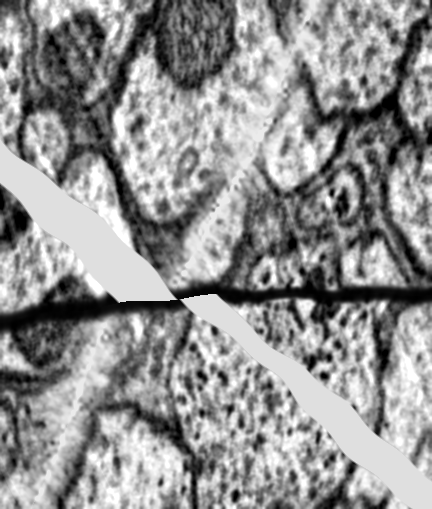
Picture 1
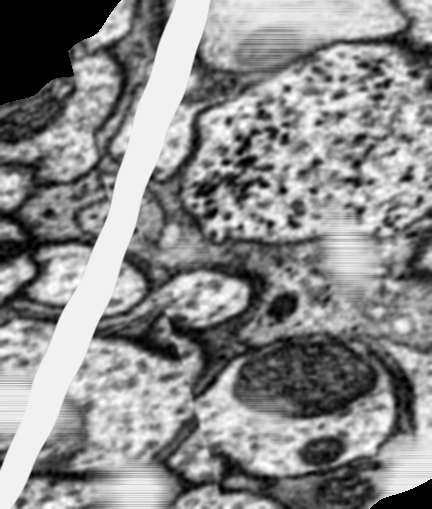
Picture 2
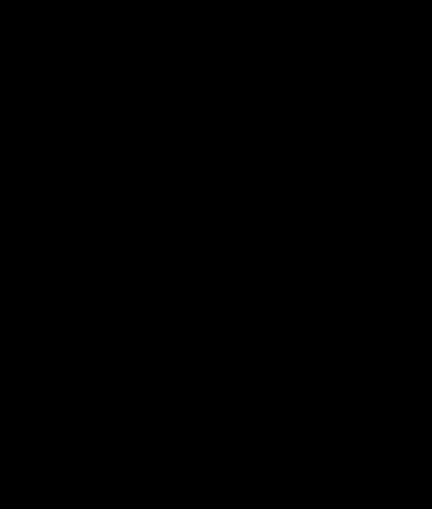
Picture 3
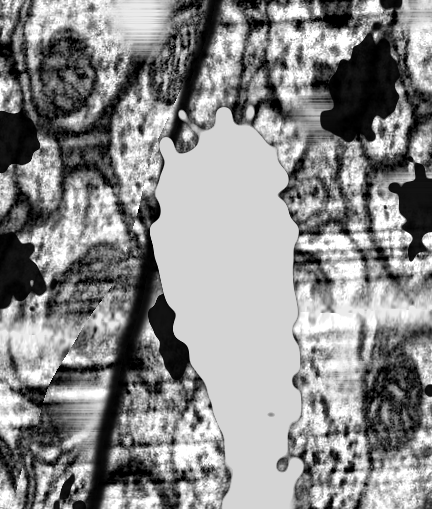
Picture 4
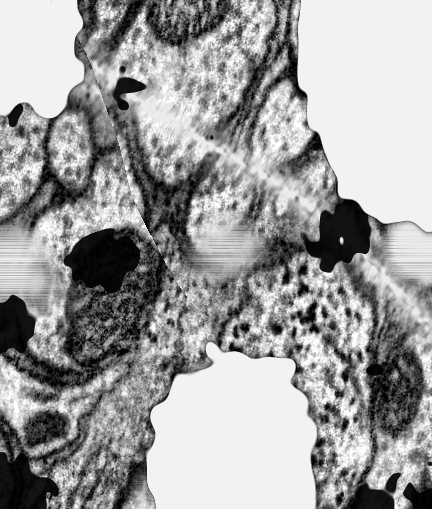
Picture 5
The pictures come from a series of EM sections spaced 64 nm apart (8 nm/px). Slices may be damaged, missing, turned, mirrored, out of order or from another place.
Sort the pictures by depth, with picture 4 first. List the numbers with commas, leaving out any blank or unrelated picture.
4, 5, 2, 1

